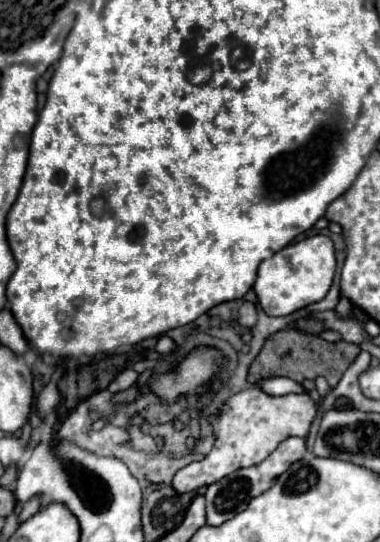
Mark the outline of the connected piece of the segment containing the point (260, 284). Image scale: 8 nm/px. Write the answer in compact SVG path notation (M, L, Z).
M315 235L287 245L285 249L277 251L271 259L265 259L259 265L253 291L257 293L257 301L267 315L289 315L297 309L321 301L327 295L335 277L335 265L337 261L333 241L325 235Z

